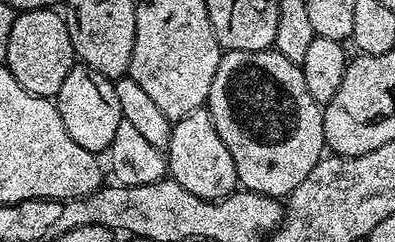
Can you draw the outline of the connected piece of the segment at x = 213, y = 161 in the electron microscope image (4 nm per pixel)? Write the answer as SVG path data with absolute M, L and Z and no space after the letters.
M206 108L180 117L172 124L171 142L165 156L170 180L181 183L185 191L193 191L193 195L206 201L218 202L236 192L239 176L237 167L233 167L233 155L229 155L229 147L221 143L221 135L217 135L217 127L213 127L213 119Z

